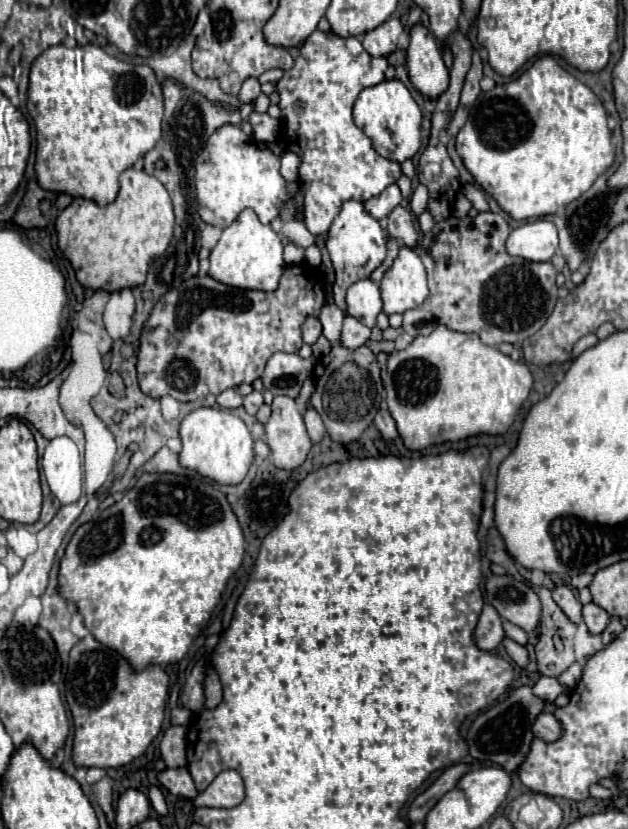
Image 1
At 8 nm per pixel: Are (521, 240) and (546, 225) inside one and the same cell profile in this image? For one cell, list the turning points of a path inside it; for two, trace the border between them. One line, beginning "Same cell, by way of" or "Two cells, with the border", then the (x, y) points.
Same cell, by way of (537, 236)

